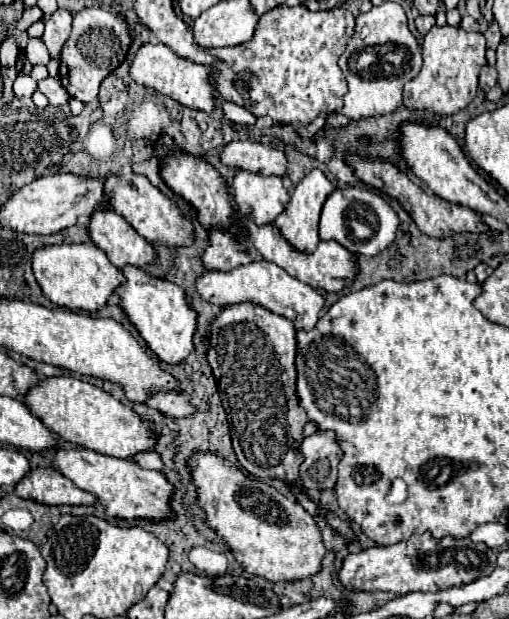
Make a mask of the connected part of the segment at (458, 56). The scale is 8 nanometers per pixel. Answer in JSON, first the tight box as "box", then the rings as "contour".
{"box":[403,26,485,116],"contour":[[[433,26],[423,38],[423,68],[417,78],[403,86],[403,104],[409,110],[427,110],[439,116],[451,116],[463,110],[477,94],[479,70],[485,60],[485,38],[479,32],[467,32],[461,26]]]}

